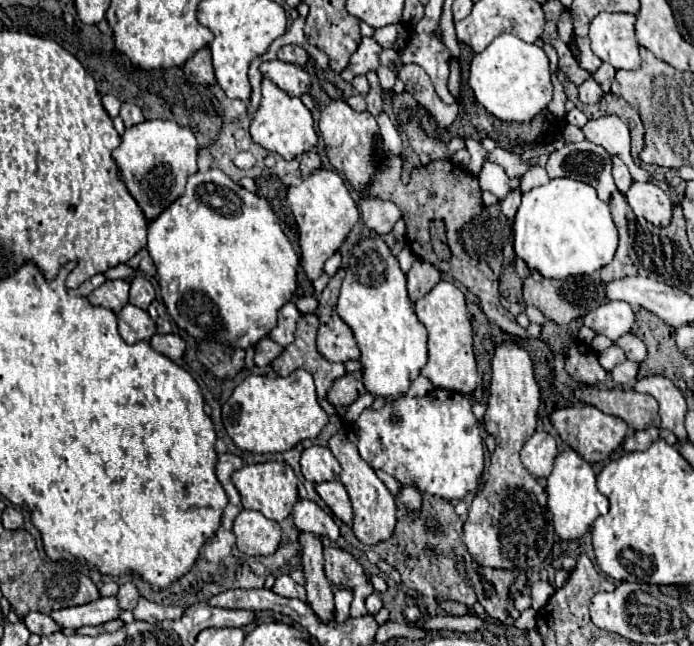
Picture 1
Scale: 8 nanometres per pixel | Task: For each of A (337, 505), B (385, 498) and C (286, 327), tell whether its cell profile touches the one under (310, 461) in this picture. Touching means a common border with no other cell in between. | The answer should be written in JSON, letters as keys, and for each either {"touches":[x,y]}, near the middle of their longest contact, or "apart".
{"A":{"touches":[327,480]},"B":{"touches":[335,459]},"C":"apart"}

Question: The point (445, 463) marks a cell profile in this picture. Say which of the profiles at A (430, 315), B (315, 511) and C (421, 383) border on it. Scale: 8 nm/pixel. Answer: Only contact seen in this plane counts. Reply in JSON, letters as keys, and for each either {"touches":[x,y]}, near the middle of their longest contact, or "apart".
{"A":{"touches":[450,390]},"B":"apart","C":{"touches":[422,395]}}

